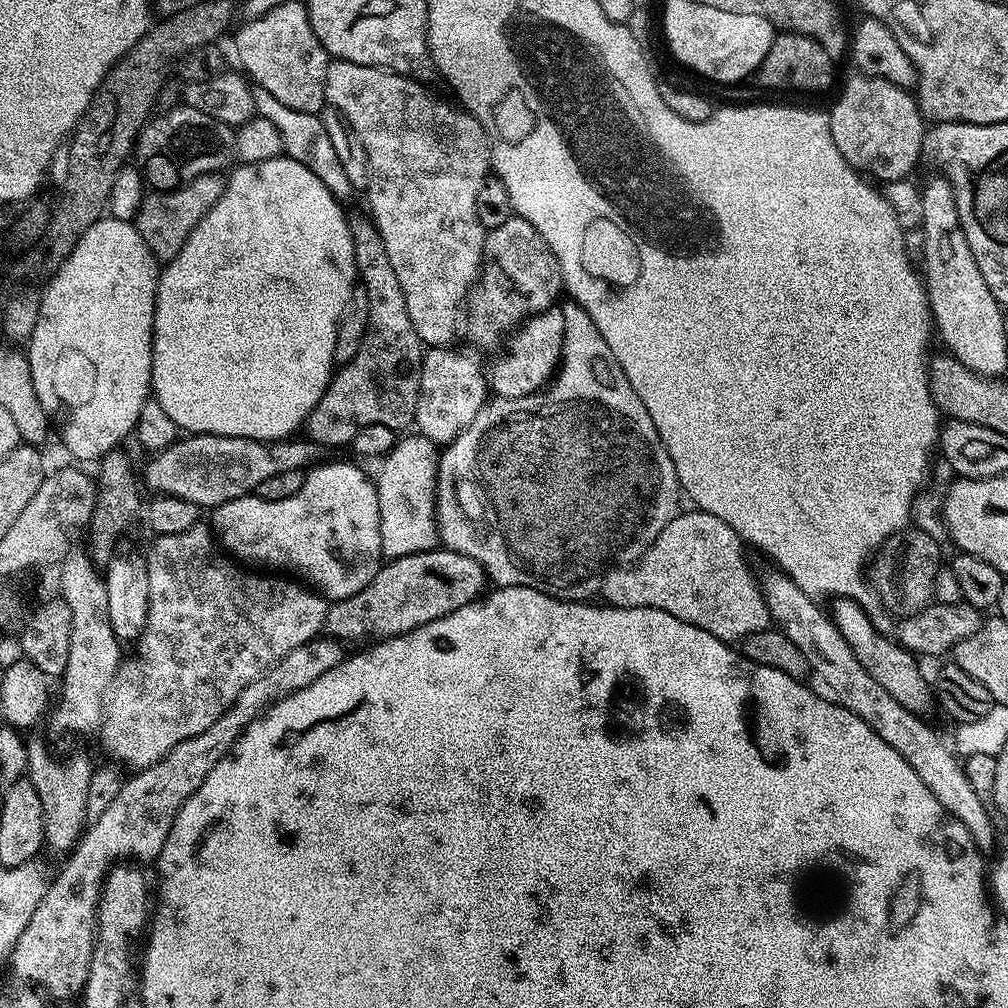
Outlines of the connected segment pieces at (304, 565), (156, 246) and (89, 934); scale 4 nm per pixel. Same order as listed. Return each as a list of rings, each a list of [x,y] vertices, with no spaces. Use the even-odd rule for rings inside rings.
[[[324,464],[321,468],[315,468],[305,475],[304,484],[296,496],[267,500],[249,494],[211,509],[210,527],[219,547],[237,561],[264,570],[279,570],[301,581],[309,580],[304,582],[321,596],[335,602],[358,594],[358,590],[365,588],[382,567],[384,551],[380,533],[380,506],[373,477],[368,477],[362,469],[352,464]]]
[[[205,172],[204,175],[185,184],[182,188],[175,188],[173,192],[149,191],[140,208],[135,214],[134,223],[138,234],[150,246],[150,250],[157,260],[167,262],[186,246],[186,238],[190,238],[190,230],[198,226],[198,222],[222,198],[224,193],[225,177],[220,172]]]
[[[317,638],[290,650],[290,654],[286,654],[276,664],[272,664],[259,678],[246,686],[226,714],[218,718],[209,730],[195,735],[193,739],[180,742],[170,754],[164,756],[154,766],[139,769],[131,775],[132,778],[130,776],[125,779],[116,798],[106,807],[101,817],[91,821],[81,833],[79,842],[65,859],[67,861],[62,870],[49,881],[45,895],[34,910],[28,927],[18,938],[8,964],[20,981],[32,983],[29,985],[42,989],[51,999],[66,1000],[74,995],[77,997],[83,991],[86,978],[89,976],[90,958],[93,957],[100,891],[109,869],[119,863],[120,858],[134,858],[148,863],[155,861],[160,856],[166,838],[169,837],[170,827],[173,826],[178,810],[192,796],[194,790],[205,781],[207,774],[210,774],[210,770],[217,762],[229,752],[241,733],[270,705],[310,686],[310,682],[318,682],[318,678],[322,678],[326,670],[334,670],[334,666],[338,666],[346,658],[344,648],[345,645],[335,638]]]

